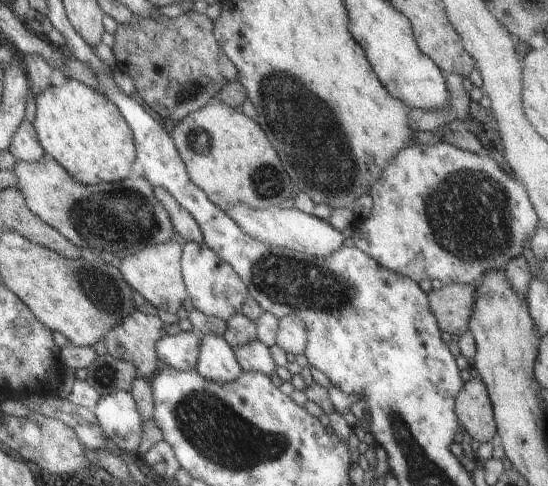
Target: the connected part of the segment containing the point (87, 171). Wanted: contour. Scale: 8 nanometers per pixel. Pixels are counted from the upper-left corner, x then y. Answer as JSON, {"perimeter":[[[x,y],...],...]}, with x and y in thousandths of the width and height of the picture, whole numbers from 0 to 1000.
{"perimeter":[[[124,160],[117,175],[97,175],[66,195],[62,265],[84,319],[99,325],[131,368],[153,381],[214,374],[234,366],[248,329],[241,270],[221,228],[190,193]]]}

